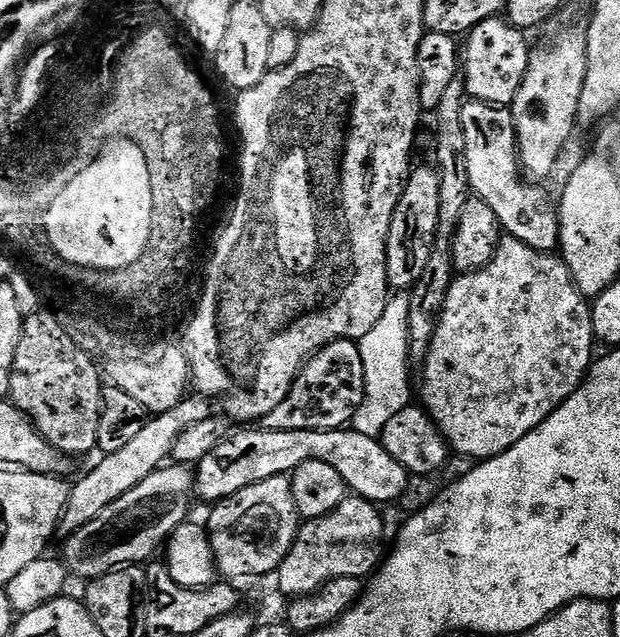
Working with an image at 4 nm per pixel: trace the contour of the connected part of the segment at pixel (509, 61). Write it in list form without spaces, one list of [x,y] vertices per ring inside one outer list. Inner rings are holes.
[[[502,16],[484,20],[470,29],[460,54],[460,74],[466,79],[467,99],[507,108],[513,104],[520,84],[524,84],[524,72],[528,72],[532,46],[526,43],[526,38],[527,31],[518,29]]]

